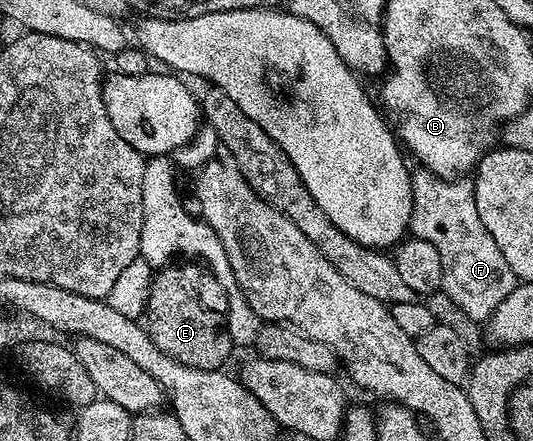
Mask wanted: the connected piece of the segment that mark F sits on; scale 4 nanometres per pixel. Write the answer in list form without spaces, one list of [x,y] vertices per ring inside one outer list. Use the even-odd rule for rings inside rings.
[[[418,168],[413,171],[410,179],[412,184],[412,216],[410,217],[409,233],[420,240],[428,240],[436,253],[440,255],[440,265],[444,267],[441,293],[450,297],[450,302],[466,318],[478,324],[485,323],[492,316],[500,302],[515,288],[516,279],[512,268],[508,268],[508,260],[496,248],[496,240],[484,228],[484,220],[480,220],[480,212],[476,212],[474,184],[466,176],[443,176],[431,170]]]

